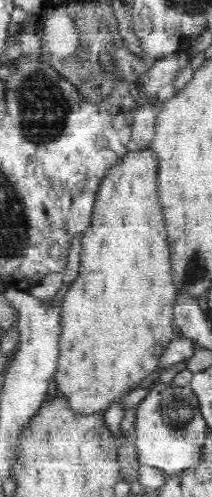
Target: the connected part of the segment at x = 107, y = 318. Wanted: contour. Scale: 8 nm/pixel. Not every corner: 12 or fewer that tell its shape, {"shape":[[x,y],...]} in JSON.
{"shape":[[151,143],[96,189],[59,295],[78,413],[157,369],[176,291]]}

